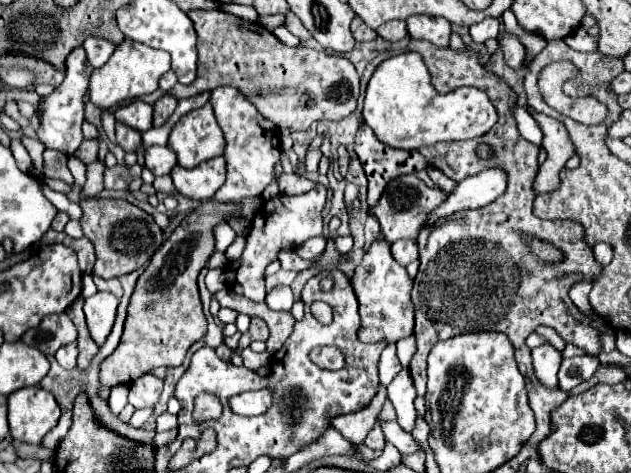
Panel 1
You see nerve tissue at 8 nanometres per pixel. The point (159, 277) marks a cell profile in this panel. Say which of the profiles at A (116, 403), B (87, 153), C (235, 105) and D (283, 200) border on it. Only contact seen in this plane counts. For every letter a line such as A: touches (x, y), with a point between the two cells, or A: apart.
A: touches (120, 384)
B: apart
C: touches (234, 204)
D: touches (257, 211)

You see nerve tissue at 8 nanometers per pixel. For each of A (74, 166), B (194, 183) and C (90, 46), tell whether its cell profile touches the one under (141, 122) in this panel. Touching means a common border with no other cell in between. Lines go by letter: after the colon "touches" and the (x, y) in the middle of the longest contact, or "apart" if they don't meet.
A: apart
B: apart
C: apart

